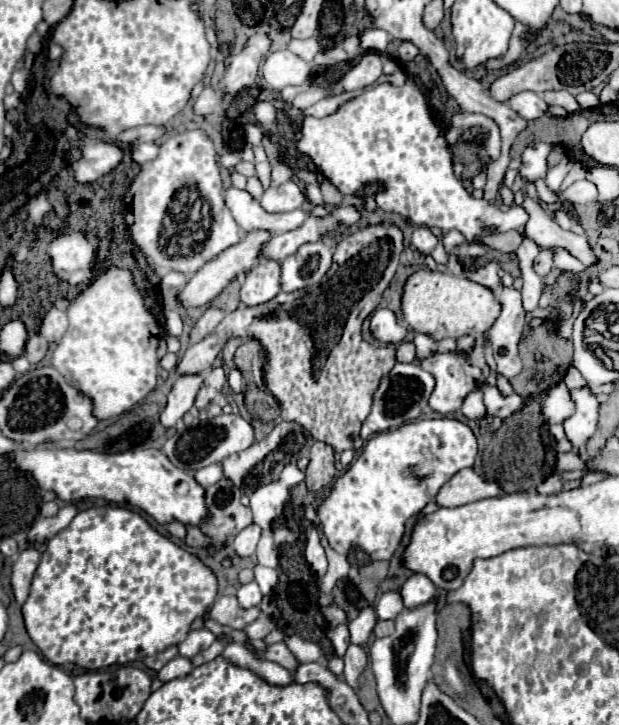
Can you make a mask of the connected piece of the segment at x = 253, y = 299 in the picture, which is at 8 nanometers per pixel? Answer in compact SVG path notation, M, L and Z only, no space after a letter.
M262 260L252 268L240 288L240 302L246 306L258 306L272 300L280 292L280 264L274 260Z

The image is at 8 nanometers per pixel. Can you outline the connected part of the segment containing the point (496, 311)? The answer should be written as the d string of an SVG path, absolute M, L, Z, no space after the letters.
M432 270L414 272L406 282L402 298L404 320L410 324L410 328L414 332L430 334L434 340L460 338L466 334L482 336L500 316L500 308L502 304L496 300L490 288L476 284L466 276L454 276L448 272L442 274Z

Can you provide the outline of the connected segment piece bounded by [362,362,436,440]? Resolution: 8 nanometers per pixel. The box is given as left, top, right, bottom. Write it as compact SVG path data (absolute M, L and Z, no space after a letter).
M412 362L412 364L396 364L392 368L392 372L388 376L382 378L382 384L374 396L374 404L372 404L372 412L366 418L364 426L362 426L362 438L366 440L366 436L374 434L374 432L384 432L390 428L398 428L410 420L416 420L422 410L428 406L430 394L434 390L434 376L430 372L426 372L420 364Z

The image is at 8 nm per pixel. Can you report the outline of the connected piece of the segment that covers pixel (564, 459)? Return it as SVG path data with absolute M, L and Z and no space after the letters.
M573 452L558 453L556 457L556 469L560 473L574 470L586 471L586 465L584 460Z

